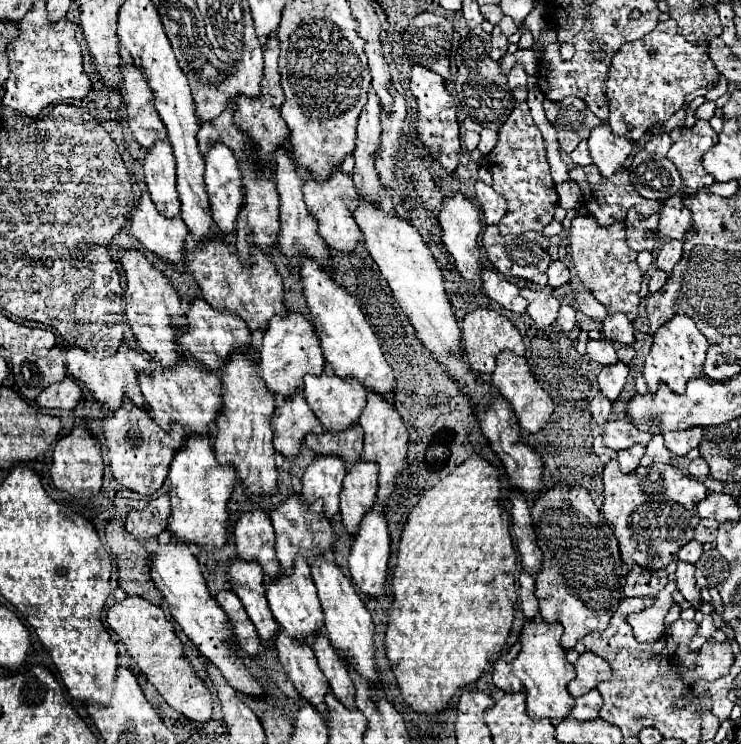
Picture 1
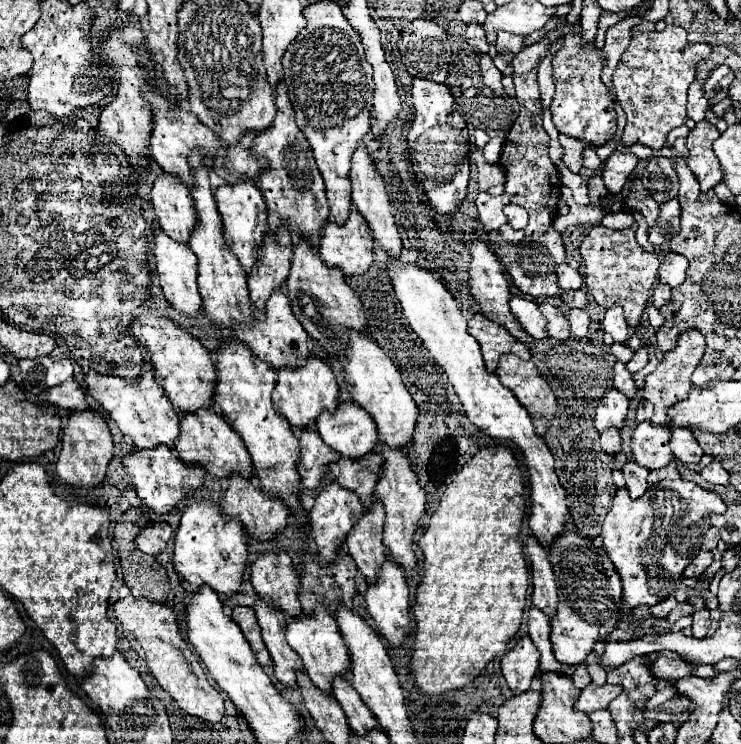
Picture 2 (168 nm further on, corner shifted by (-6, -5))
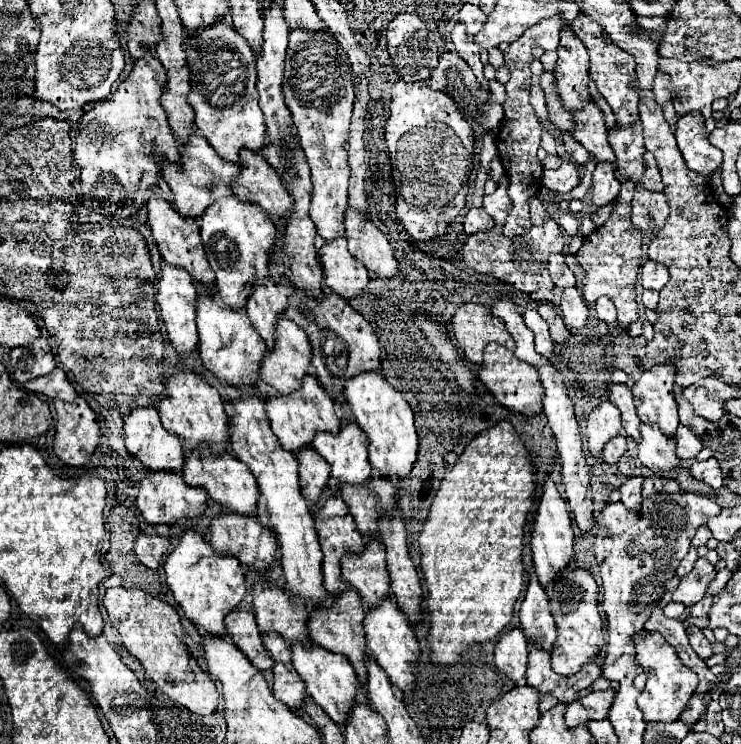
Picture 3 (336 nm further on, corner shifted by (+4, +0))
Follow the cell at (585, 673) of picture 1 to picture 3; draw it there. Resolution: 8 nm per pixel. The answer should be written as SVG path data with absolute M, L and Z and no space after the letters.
M614 689L592 691L568 703L564 721L568 727L578 727L578 725L586 725L590 719L606 719L612 701L614 701Z

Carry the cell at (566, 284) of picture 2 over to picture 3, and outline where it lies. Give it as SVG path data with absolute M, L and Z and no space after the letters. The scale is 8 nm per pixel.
M562 253L550 255L548 271L550 271L552 283L554 283L556 287L560 287L560 289L566 289L566 287L574 287L574 285L576 285L576 277L574 277L574 273L566 267Z

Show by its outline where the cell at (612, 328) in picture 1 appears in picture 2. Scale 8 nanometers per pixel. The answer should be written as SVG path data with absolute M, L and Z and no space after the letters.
M614 304L604 314L604 330L614 338L614 342L624 344L628 340L628 324L624 320L620 304Z

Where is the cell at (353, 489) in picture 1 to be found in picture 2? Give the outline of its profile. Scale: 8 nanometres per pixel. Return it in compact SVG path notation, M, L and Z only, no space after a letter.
M376 500L362 516L362 520L352 528L346 538L348 554L354 558L360 574L368 584L374 584L380 578L380 568L388 554L384 542L384 506Z

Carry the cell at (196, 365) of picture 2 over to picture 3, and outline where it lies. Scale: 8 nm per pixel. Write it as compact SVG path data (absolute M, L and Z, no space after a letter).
M176 371L166 377L166 393L158 399L158 415L166 431L184 439L184 451L194 449L198 443L206 443L210 451L228 449L228 417L224 403L204 375L194 371Z

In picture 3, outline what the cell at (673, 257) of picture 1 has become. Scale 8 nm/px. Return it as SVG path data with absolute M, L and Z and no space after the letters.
M646 261L642 267L642 285L648 289L656 289L660 291L666 283L668 283L668 271L666 267L662 267L662 263L654 263L654 261Z

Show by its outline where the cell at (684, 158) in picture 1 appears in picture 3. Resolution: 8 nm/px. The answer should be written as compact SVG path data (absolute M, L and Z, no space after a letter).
M692 111L680 117L674 135L688 169L704 177L716 173L716 169L722 165L722 151L708 143L708 131L704 127L702 113Z

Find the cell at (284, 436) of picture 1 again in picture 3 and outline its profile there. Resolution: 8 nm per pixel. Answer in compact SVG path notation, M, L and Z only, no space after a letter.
M310 445L302 447L296 455L300 461L302 495L306 501L316 501L330 477L330 463L326 463Z

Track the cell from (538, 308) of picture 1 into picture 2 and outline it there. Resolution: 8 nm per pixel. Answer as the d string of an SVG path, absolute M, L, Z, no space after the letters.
M540 304L540 312L548 318L548 334L550 334L550 338L556 338L556 340L570 338L570 324L568 324L566 316L556 306Z

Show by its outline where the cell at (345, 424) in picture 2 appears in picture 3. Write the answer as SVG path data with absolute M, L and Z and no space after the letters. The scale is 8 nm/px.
M346 423L340 427L338 435L330 431L322 431L314 437L312 447L332 465L332 475L340 483L364 483L372 475L372 467L368 463L368 437L356 423Z

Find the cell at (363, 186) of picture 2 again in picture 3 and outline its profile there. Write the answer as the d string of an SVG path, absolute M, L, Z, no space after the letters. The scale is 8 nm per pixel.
M348 207L344 215L344 225L348 249L372 273L370 277L398 275L398 261L392 255L392 247L386 235L372 223L368 215L360 213L354 207Z

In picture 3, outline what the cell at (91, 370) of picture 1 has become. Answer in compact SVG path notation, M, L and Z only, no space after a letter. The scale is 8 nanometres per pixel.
M134 407L128 415L122 415L122 421L124 421L126 449L132 455L140 457L144 467L154 471L176 471L182 467L184 463L182 441L178 439L178 435L170 435L170 431L166 431L160 425L160 417L154 407Z

